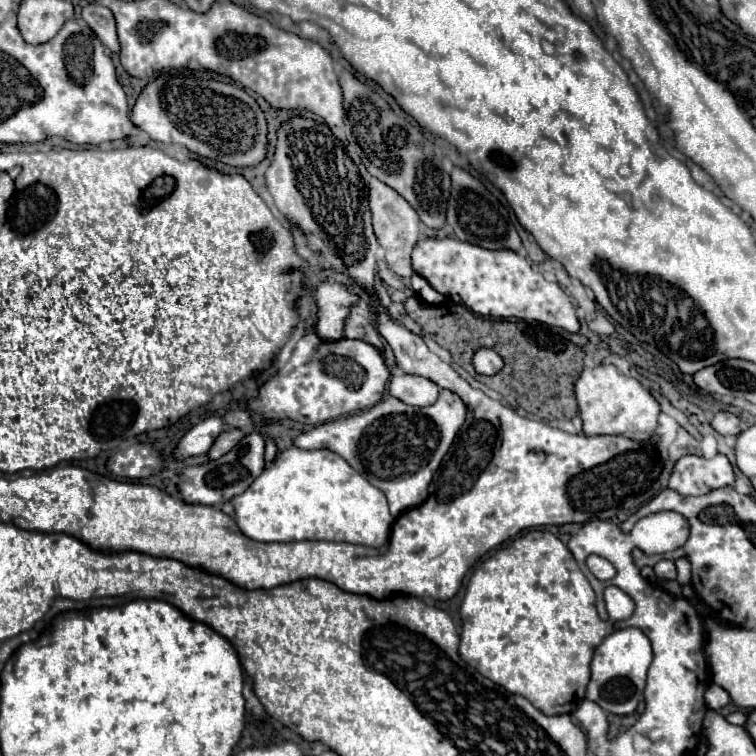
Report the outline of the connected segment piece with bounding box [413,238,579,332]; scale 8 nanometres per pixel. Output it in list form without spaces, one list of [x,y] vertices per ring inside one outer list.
[[[425,238],[415,244],[413,250],[413,268],[421,274],[437,292],[441,294],[459,294],[461,302],[471,308],[475,314],[491,316],[491,318],[521,318],[521,320],[537,320],[547,326],[559,326],[567,332],[579,332],[579,320],[575,316],[575,308],[557,282],[545,280],[543,274],[535,272],[531,262],[509,250],[485,250],[475,244],[465,244],[455,238]]]

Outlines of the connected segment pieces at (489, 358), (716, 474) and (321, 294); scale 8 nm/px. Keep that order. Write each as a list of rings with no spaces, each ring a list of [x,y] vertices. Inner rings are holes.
[[[481,348],[481,350],[473,356],[473,366],[475,366],[475,370],[477,370],[479,374],[491,376],[491,374],[495,374],[495,372],[499,372],[499,370],[503,368],[503,360],[499,358],[497,352],[493,352],[493,350],[489,350],[489,348]]]
[[[717,454],[709,460],[703,456],[681,456],[671,470],[667,486],[687,496],[699,496],[715,488],[733,486],[733,482],[735,474],[727,456]]]
[[[321,284],[315,292],[317,300],[317,334],[325,340],[339,340],[349,306],[355,300],[339,284]]]

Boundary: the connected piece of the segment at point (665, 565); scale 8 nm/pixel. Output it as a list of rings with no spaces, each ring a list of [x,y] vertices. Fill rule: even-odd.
[[[661,560],[661,562],[657,562],[657,564],[653,566],[653,570],[655,570],[655,574],[657,574],[657,578],[659,578],[661,582],[677,580],[677,570],[675,570],[673,560]]]

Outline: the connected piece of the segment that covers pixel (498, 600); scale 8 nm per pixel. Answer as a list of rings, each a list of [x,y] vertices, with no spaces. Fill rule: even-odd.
[[[529,530],[473,570],[461,604],[461,618],[461,658],[507,692],[527,698],[545,714],[571,714],[585,700],[593,652],[613,632],[613,624],[599,618],[593,588],[573,560],[573,554],[547,530]]]

